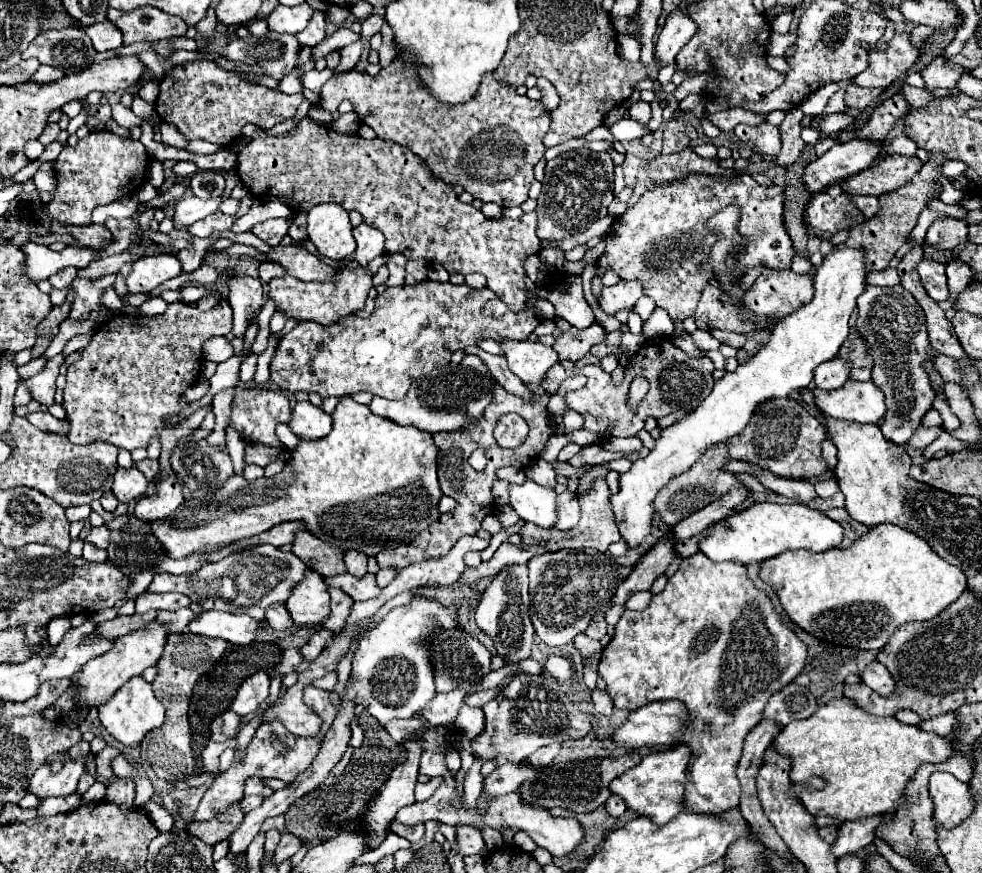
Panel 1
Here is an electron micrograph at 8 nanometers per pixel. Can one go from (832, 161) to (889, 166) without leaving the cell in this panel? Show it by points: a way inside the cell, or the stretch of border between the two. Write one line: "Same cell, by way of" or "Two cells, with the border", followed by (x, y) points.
Two cells, with the border (841, 184), (844, 179), (860, 173), (864, 169), (868, 169), (868, 167), (871, 167), (877, 160), (882, 158)

